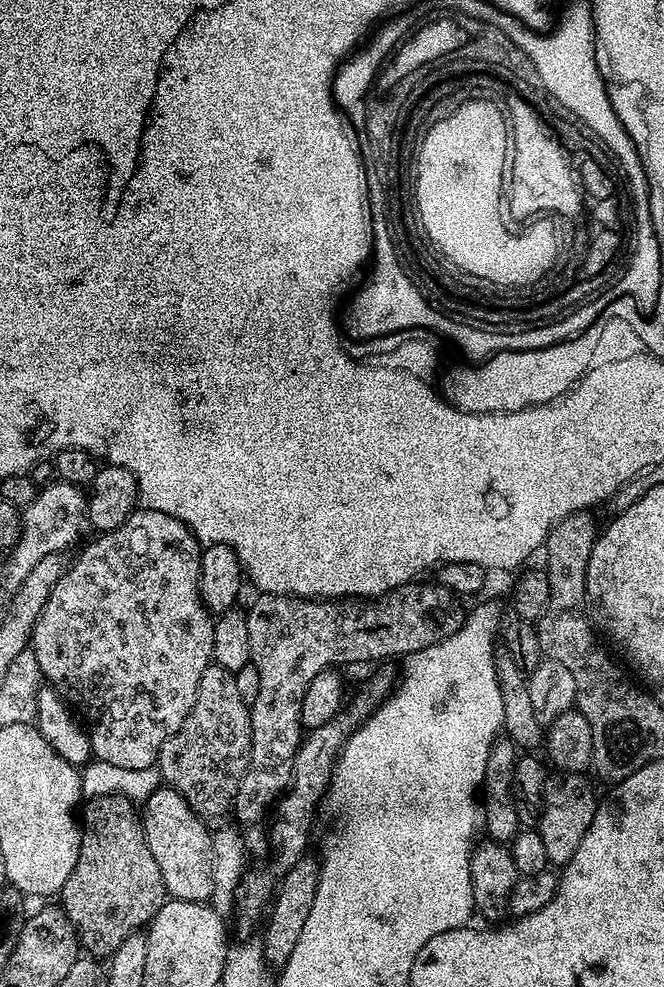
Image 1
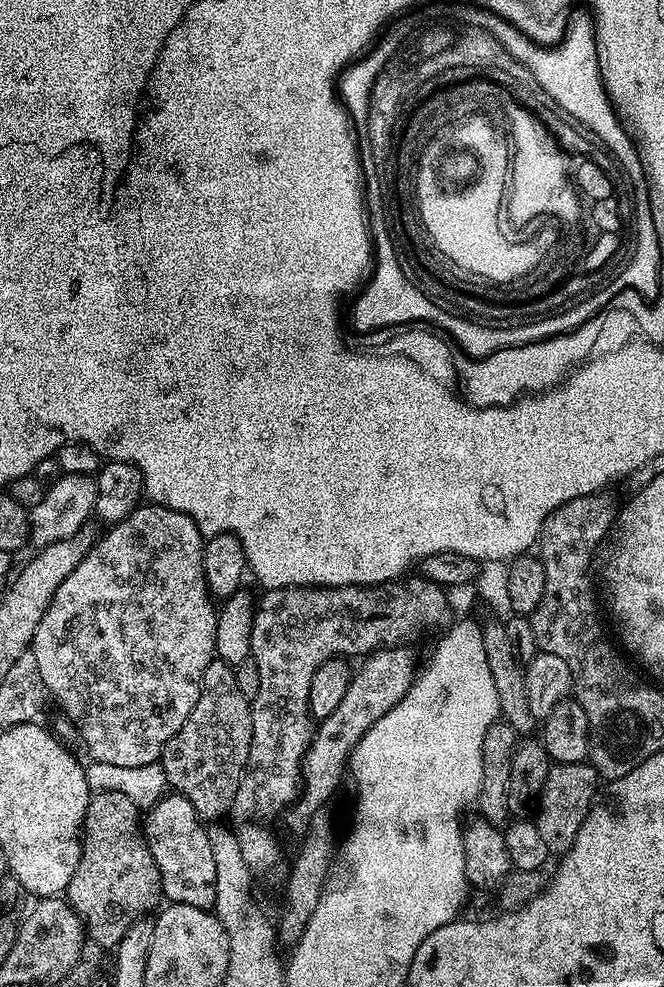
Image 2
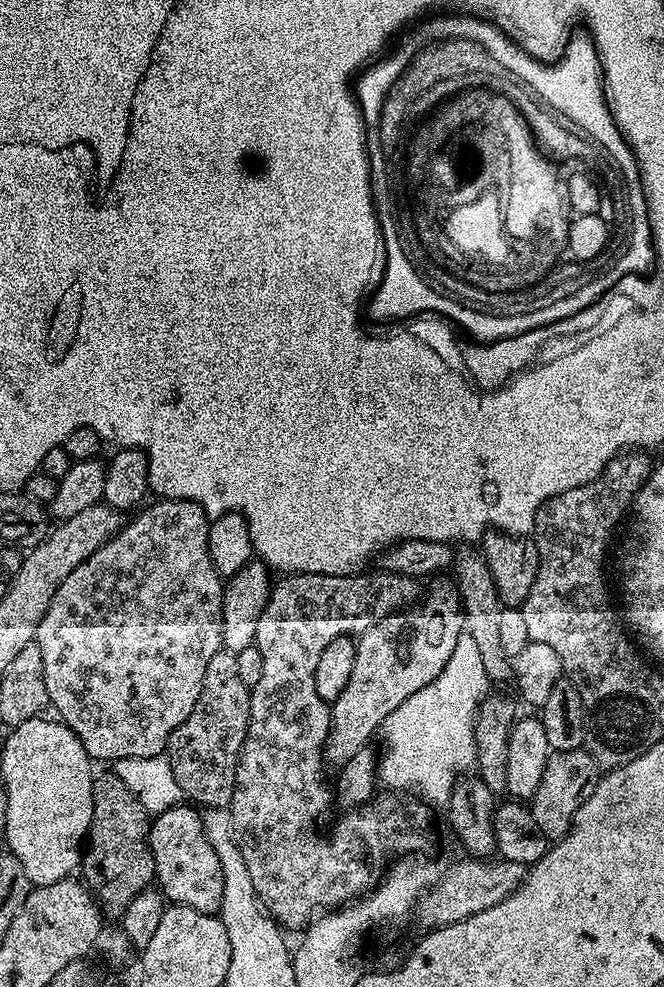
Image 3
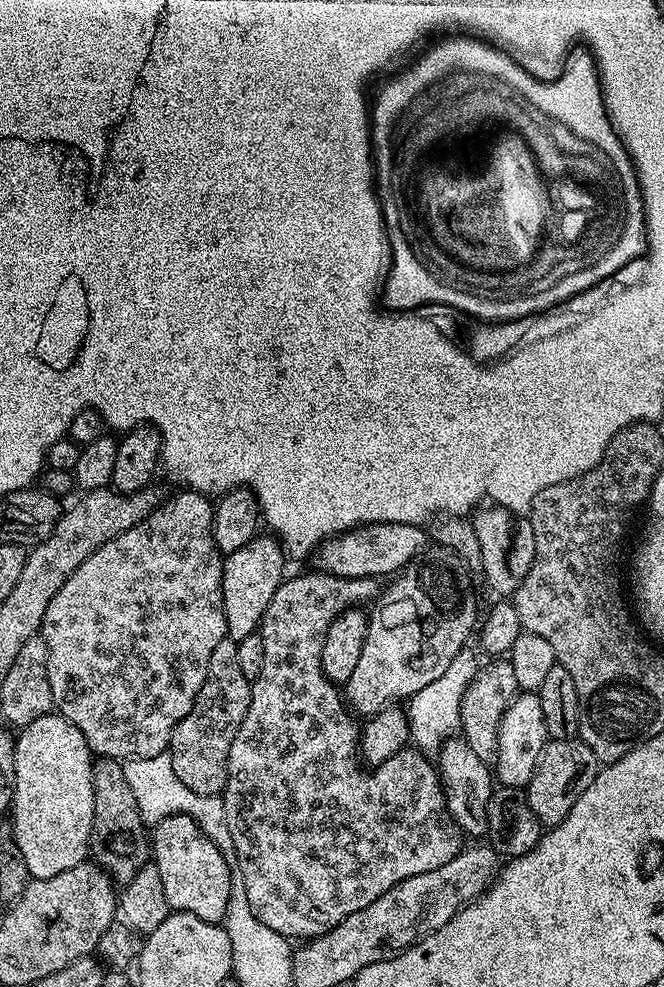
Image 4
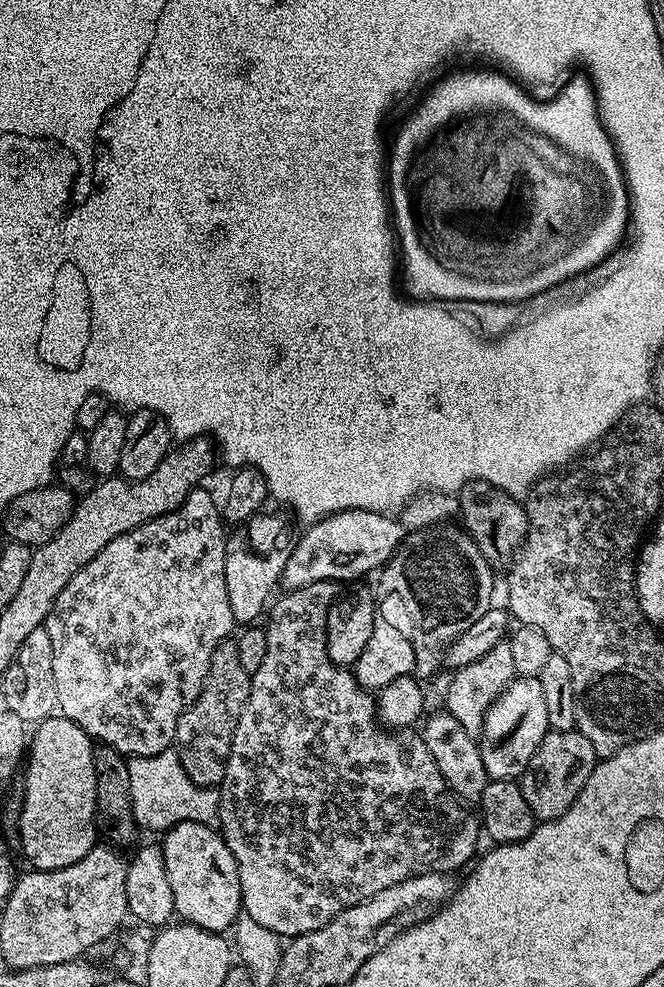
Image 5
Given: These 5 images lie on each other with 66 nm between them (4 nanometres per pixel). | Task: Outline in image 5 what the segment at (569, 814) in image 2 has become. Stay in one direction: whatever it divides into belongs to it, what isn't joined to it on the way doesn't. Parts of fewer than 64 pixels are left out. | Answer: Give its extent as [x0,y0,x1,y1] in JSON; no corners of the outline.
[518,730,598,821]

